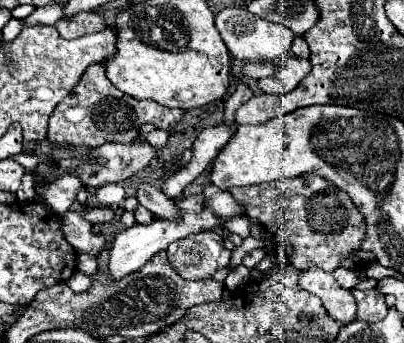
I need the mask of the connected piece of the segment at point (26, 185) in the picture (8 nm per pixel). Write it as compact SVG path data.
M27 172L25 176L23 176L23 180L21 180L21 186L19 186L19 190L17 190L17 200L19 202L33 202L35 200L35 184L33 184L33 180L35 180L35 176L33 176L33 172Z

